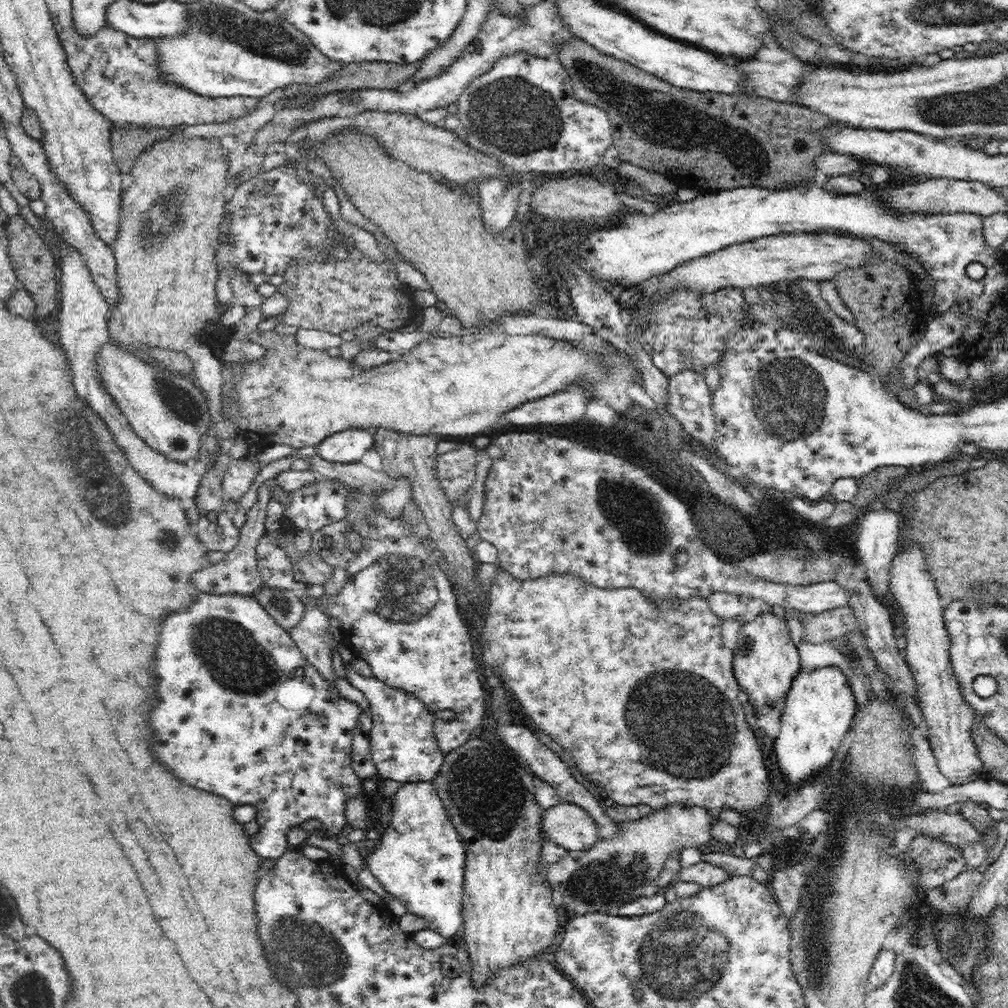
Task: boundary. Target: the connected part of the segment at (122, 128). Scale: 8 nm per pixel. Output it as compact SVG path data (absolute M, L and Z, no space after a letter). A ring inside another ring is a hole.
M105 116L111 135L111 149L121 172L128 172L136 157L158 140L178 134L190 125L138 125L110 120Z

